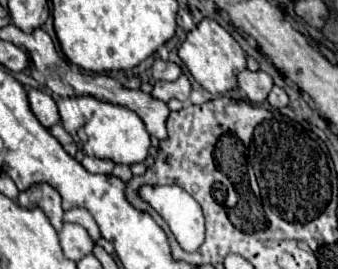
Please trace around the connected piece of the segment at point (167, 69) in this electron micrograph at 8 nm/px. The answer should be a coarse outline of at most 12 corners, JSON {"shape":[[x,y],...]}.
{"shape":[[155,58],[151,72],[155,80],[177,80],[179,64]]}

